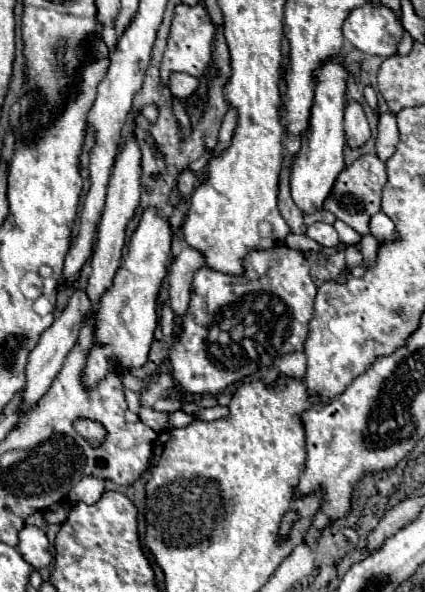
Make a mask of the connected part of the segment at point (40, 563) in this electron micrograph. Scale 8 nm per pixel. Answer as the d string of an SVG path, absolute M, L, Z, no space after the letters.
M25 525L19 531L19 545L17 547L19 547L19 553L23 555L23 559L35 569L43 569L51 563L49 541L39 527Z

